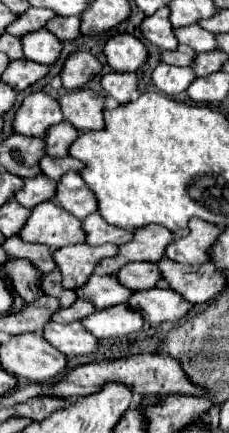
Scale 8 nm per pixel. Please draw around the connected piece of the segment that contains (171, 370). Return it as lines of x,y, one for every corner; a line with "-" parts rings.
131,355
125,359
115,359
115,361
101,361
101,363
89,363
89,365
81,365
73,371
69,371
59,383
51,385
53,395
59,397
85,397
89,393
97,393
105,383
115,381
115,383
123,383
131,389
133,395
197,395
197,397
207,397
209,391
193,385
189,381
189,377
185,375
181,363
173,357
167,355

